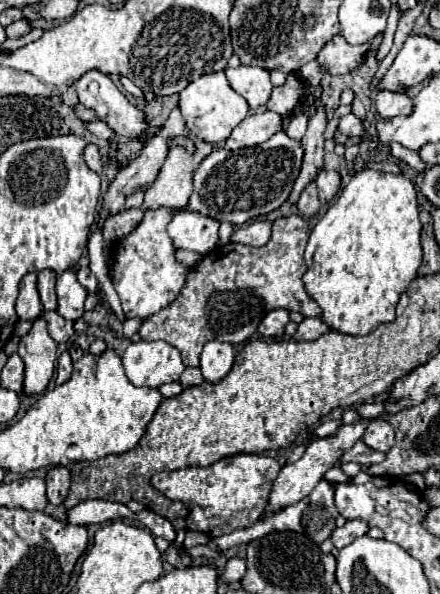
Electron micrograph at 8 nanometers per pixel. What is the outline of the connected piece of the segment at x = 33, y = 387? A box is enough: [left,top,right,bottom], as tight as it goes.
[17,318,57,396]

